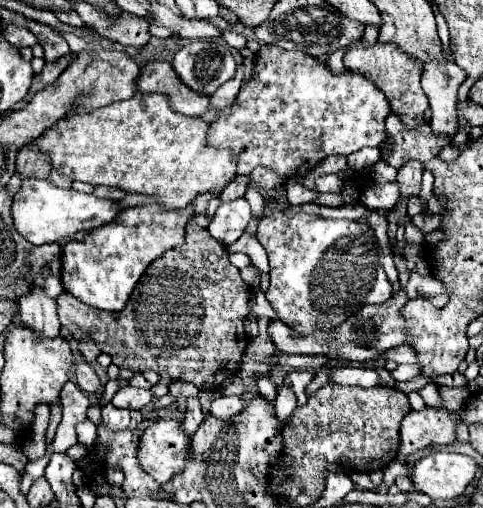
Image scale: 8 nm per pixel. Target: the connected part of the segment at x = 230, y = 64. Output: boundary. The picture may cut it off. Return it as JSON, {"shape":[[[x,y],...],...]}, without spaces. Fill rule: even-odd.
{"shape":[[[193,41],[175,53],[173,69],[191,89],[213,95],[217,87],[235,77],[237,63],[225,45],[217,41]]]}

